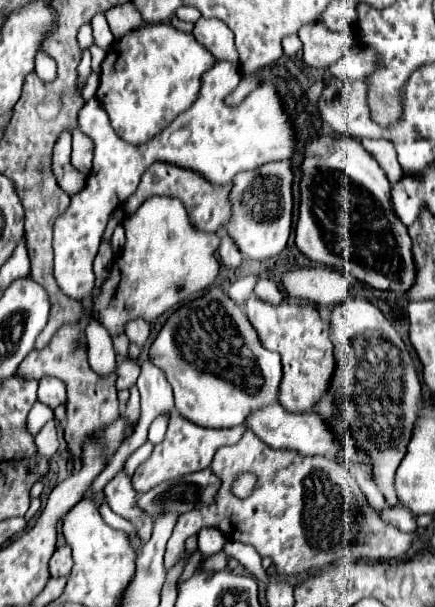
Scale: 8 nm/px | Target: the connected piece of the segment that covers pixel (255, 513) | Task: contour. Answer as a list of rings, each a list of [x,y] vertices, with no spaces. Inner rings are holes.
[[[247,430],[241,442],[217,450],[211,468],[223,480],[217,502],[205,506],[205,510],[179,516],[173,536],[167,542],[165,570],[171,570],[185,554],[187,536],[197,534],[203,526],[225,532],[229,540],[251,544],[261,558],[271,558],[281,574],[315,570],[347,556],[377,560],[403,558],[411,548],[411,534],[403,534],[387,522],[381,522],[377,512],[365,502],[359,484],[341,462],[333,462],[325,456],[303,456],[295,450],[273,450]],[[241,472],[257,476],[255,488],[247,498],[237,498],[231,492]]]

